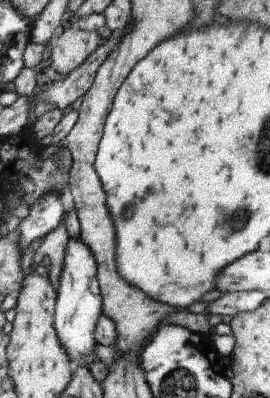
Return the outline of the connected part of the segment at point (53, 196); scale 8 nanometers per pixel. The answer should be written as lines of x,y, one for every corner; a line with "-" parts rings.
49,191
32,202
29,215
20,220
17,226
20,230
22,256
35,238
54,231
61,224
64,214
61,193
57,191

